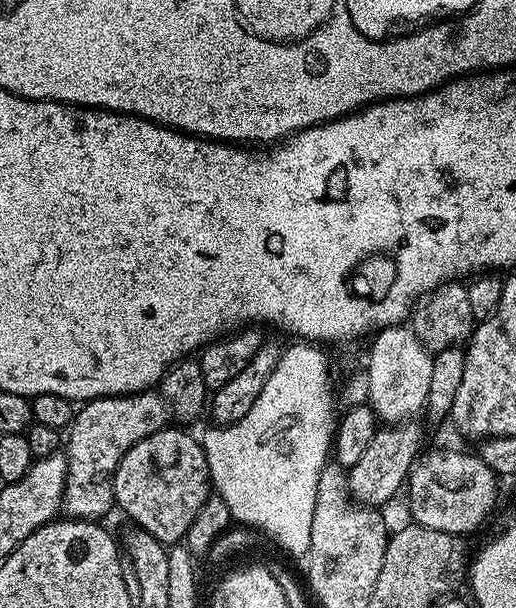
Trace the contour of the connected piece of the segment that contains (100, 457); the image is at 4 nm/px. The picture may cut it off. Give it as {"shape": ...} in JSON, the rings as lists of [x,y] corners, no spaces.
{"shape":[[[156,391],[123,393],[121,397],[96,397],[81,404],[66,433],[68,474],[63,512],[72,519],[94,522],[113,512],[112,476],[116,474],[118,463],[134,442],[154,435],[169,421],[168,405]]]}

